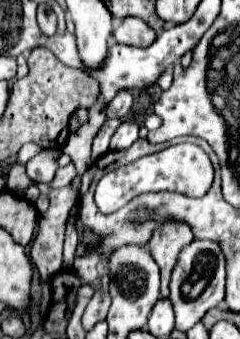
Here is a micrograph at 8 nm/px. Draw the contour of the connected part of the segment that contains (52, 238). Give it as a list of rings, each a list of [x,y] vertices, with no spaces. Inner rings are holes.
[[[36,185],[40,193],[48,195],[50,207],[40,215],[38,235],[30,249],[32,263],[38,267],[44,285],[52,281],[62,269],[62,243],[64,243],[64,225],[70,209],[78,203],[78,191],[68,185],[54,189],[50,185]]]

